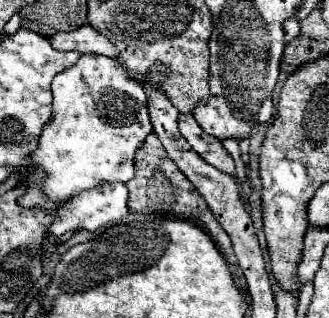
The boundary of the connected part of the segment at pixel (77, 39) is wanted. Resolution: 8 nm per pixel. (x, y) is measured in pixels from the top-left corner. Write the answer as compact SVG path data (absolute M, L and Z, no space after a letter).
M81 25L69 33L55 33L51 37L51 45L57 51L79 51L79 53L103 53L107 57L121 59L121 53L111 45L101 33L97 33L91 25Z

